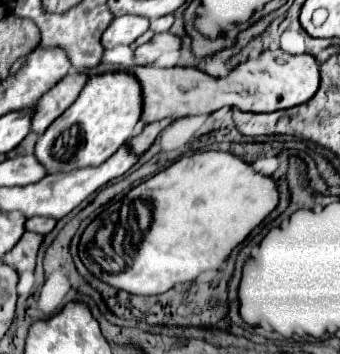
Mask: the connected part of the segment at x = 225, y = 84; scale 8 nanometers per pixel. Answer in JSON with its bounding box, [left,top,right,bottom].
[82,50,320,122]

